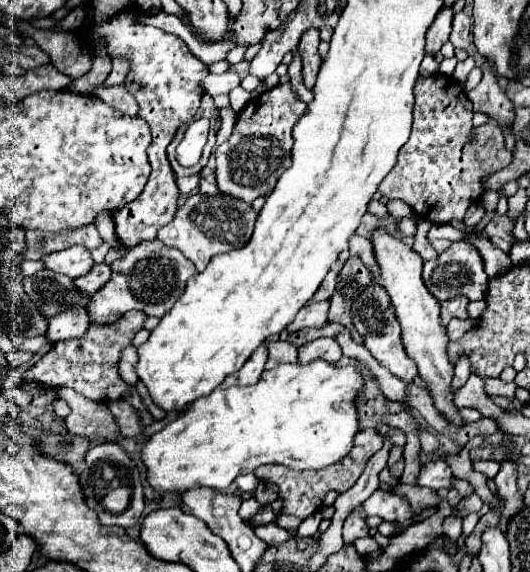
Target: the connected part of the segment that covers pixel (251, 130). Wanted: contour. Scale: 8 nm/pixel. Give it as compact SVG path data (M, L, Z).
M289 83L277 85L255 97L239 113L231 137L215 149L215 177L219 177L219 191L247 203L253 203L257 197L267 197L291 163L291 129L305 113L305 107L307 105L291 91Z

